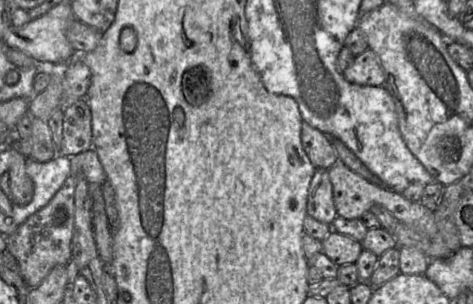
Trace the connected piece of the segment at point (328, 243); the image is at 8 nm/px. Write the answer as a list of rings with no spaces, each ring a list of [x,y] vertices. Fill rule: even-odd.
[[[332,231],[321,241],[322,253],[324,253],[334,264],[341,266],[357,261],[363,250],[362,244],[343,234]]]

